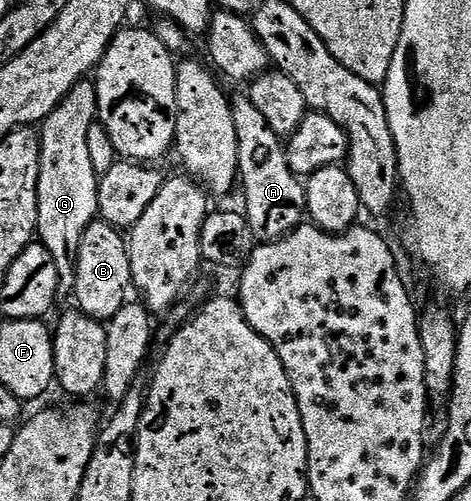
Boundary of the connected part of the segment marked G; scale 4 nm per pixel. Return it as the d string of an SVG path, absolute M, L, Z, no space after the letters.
M90 80L78 81L70 94L40 125L40 178L37 179L37 239L52 254L58 271L58 290L73 293L74 263L82 232L98 213L98 181L88 149L88 130L98 109L97 87Z

